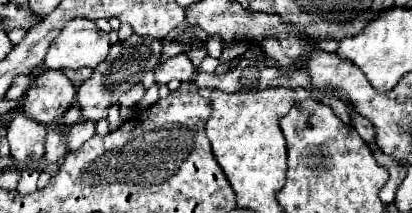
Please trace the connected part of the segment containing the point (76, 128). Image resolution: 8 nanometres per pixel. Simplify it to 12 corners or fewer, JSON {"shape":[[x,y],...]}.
{"shape":[[81,120],[67,130],[69,150],[95,134],[95,122]]}

